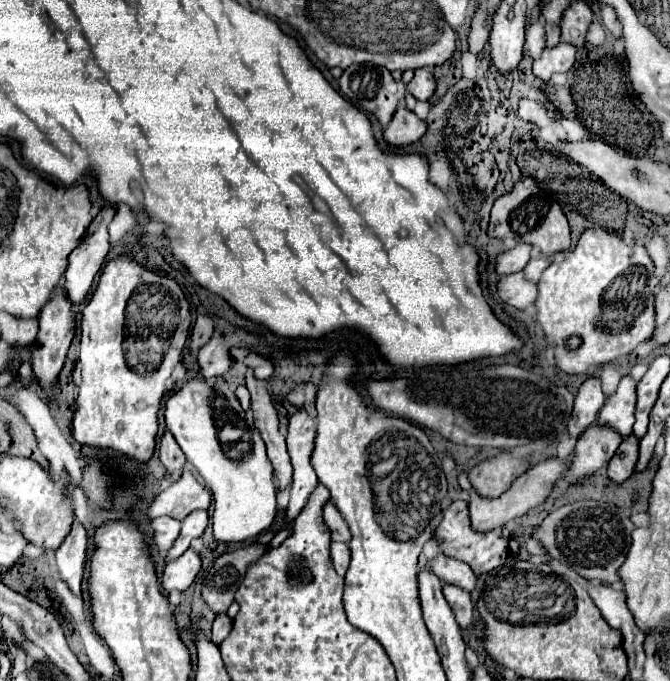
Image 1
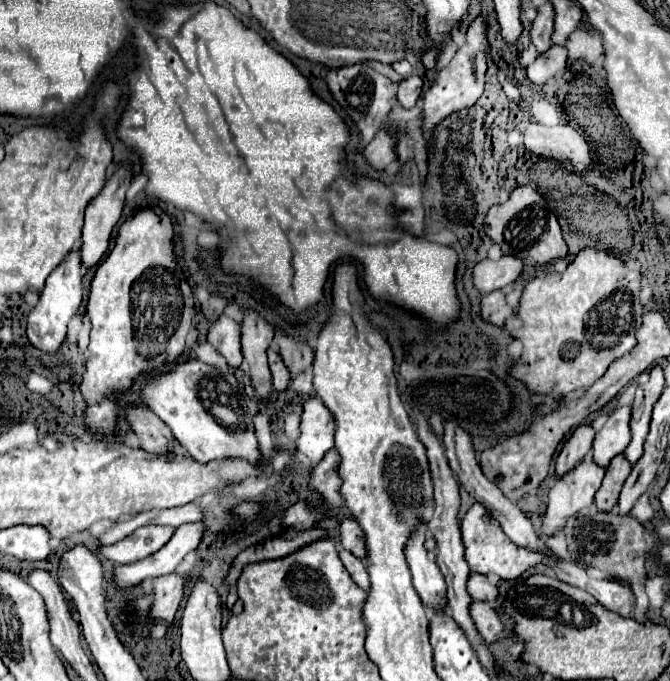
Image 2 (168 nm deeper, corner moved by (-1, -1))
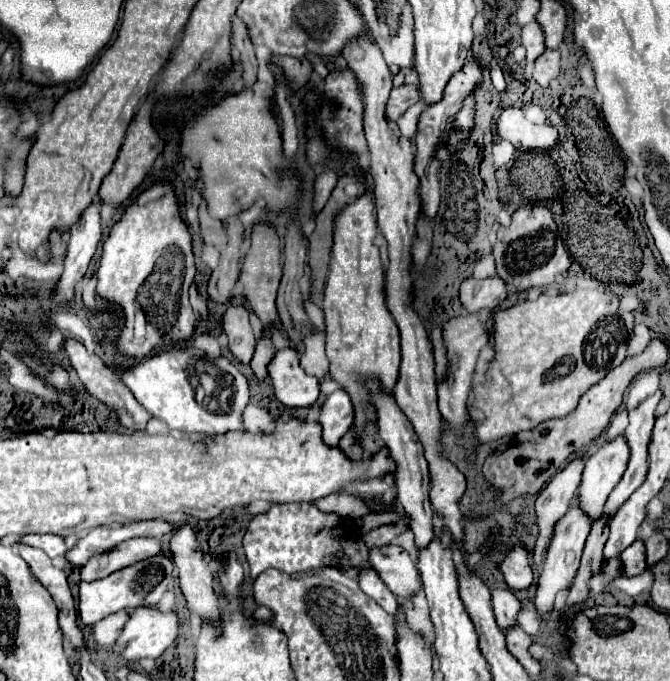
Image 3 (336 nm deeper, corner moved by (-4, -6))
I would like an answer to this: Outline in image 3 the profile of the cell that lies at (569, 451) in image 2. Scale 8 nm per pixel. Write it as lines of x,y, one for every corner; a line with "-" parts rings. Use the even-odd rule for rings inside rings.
575,457
563,471
559,471
551,479
551,483
539,493
539,497
535,501
539,537
537,537
533,561
535,561
537,569
541,567
547,543
553,535
553,525
557,523
557,519
561,519
561,515
567,513
567,509
575,497
575,491
579,487
581,475
583,475
583,467
585,467
585,461
581,457

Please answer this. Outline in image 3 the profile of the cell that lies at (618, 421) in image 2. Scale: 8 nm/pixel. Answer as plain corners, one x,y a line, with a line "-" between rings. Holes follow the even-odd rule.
617,435
613,441
605,441
599,451
587,459
579,485
579,503
585,507
585,511
591,513
591,519
601,515
609,493
627,469
627,461
629,445
625,435

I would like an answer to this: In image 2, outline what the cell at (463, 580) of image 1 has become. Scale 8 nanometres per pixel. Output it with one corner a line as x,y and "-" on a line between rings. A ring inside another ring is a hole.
470,574
468,592
474,600
480,600
480,602
492,602
498,598
498,588
490,584
488,578
482,574

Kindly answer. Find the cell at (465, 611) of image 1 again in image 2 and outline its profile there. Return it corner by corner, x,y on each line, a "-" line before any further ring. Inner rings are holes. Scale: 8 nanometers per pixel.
472,602
470,614
478,626
478,632
488,644
500,642
504,638
504,622
488,602

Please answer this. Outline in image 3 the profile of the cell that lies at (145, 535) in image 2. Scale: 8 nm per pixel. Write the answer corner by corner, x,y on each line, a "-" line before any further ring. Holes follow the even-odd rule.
135,537
119,543
117,547
95,555
83,565
81,581
95,581
103,579
119,569
125,569
137,561
155,557
161,553
161,541
155,537

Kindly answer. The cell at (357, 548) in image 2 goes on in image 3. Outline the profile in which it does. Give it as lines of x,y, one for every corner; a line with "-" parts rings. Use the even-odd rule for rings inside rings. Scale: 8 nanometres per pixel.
393,543
371,547
367,561
395,597
411,597
419,589
417,569
403,547

